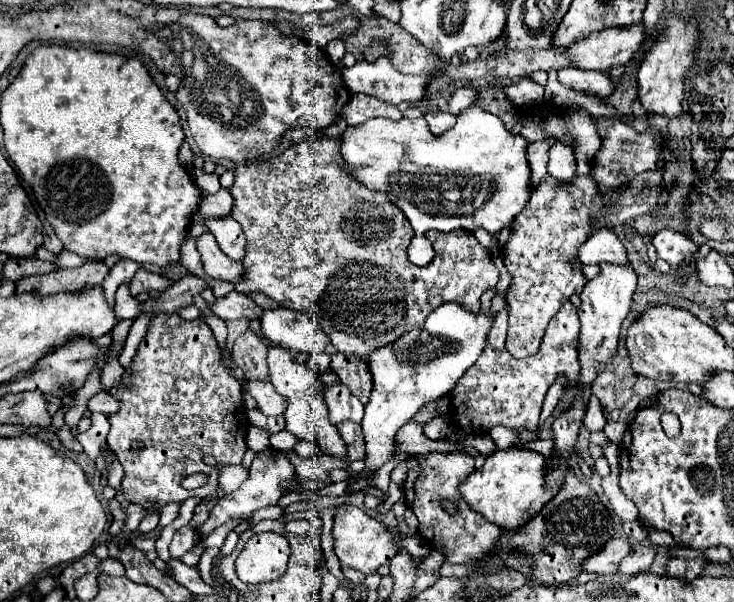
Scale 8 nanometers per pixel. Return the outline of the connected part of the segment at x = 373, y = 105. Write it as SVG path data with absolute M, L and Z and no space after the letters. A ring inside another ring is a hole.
M361 93L353 94L343 108L343 118L347 124L363 124L365 120L379 118L379 116L391 118L391 120L403 118L403 114L397 106L391 106L383 100L377 100L377 98L371 98L371 96Z

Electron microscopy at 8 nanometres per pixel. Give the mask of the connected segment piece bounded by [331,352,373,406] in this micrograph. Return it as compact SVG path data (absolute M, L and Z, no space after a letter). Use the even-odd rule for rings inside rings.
M339 352L331 356L331 370L339 376L339 380L345 386L349 386L349 390L359 398L363 406L369 402L373 386L371 386L371 372L367 370L365 360Z

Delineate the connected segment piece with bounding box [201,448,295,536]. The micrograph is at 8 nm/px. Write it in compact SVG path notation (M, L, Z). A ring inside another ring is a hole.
M273 448L257 452L255 458L253 458L253 464L251 464L251 468L249 468L249 478L233 492L233 500L219 500L219 502L213 506L209 520L201 526L203 536L207 536L213 528L225 524L227 520L233 520L233 518L251 520L251 514L253 514L257 508L265 508L265 506L269 506L269 504L277 504L277 500L283 496L283 490L281 490L279 482L291 480L291 478L295 478L293 464L291 464L281 452L278 454Z

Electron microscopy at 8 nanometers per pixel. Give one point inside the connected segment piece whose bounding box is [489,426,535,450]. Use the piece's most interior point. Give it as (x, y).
(502, 438)

